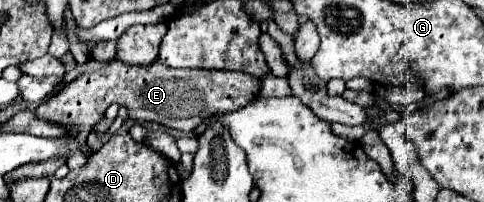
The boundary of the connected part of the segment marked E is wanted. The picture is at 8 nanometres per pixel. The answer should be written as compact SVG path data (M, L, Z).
M158 59L150 67L122 65L118 61L110 61L102 65L98 71L84 73L80 79L64 85L64 89L34 111L36 119L52 121L56 125L66 127L80 143L86 143L94 125L104 117L108 105L118 103L126 105L130 111L130 119L134 121L154 121L178 131L194 131L206 117L216 113L238 111L248 105L262 89L260 79L230 73L230 71L204 71L204 69L166 69Z

